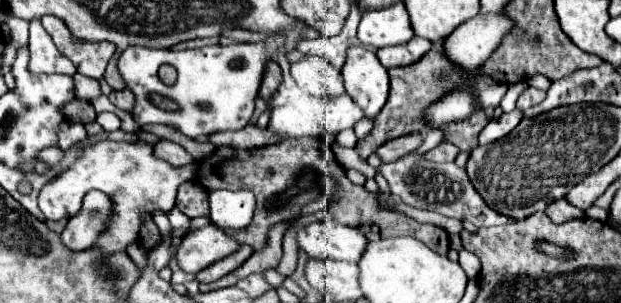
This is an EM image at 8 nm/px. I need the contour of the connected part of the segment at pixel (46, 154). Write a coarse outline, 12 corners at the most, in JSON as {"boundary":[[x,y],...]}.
{"boundary":[[46,147],[38,153],[38,159],[54,165],[62,159],[62,149]]}

